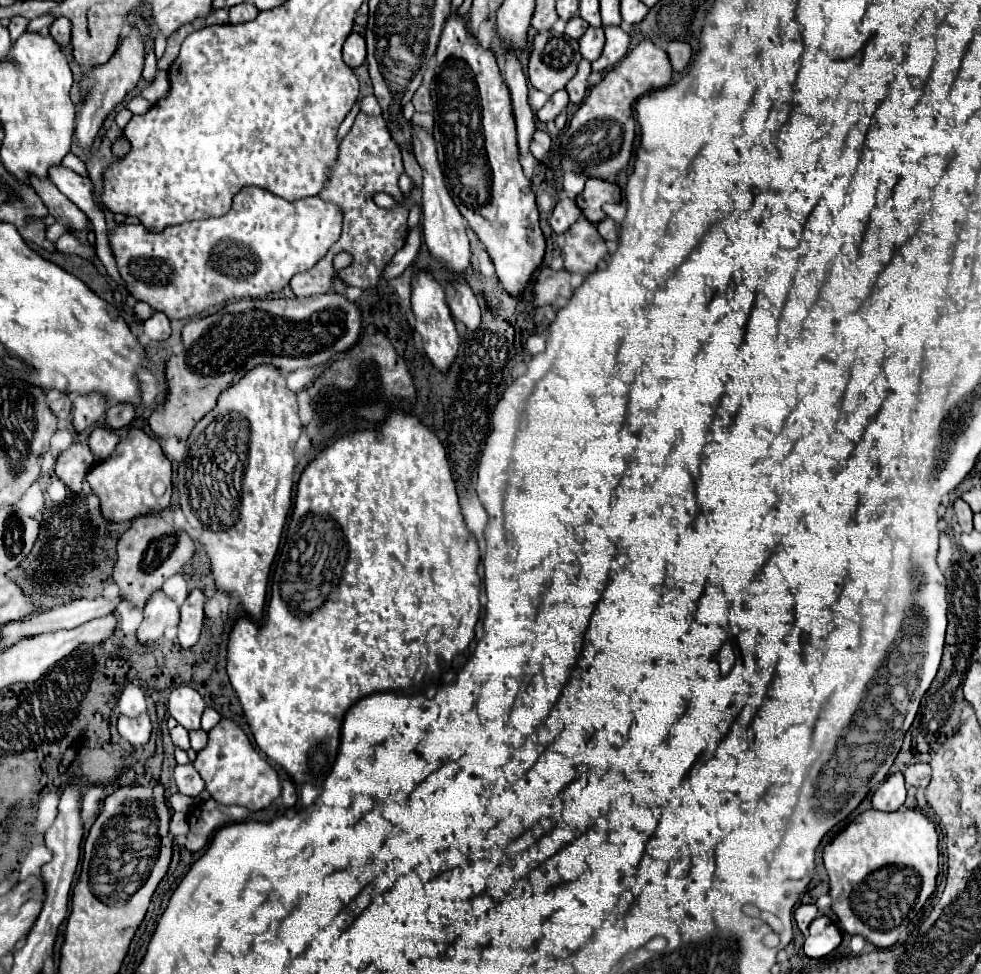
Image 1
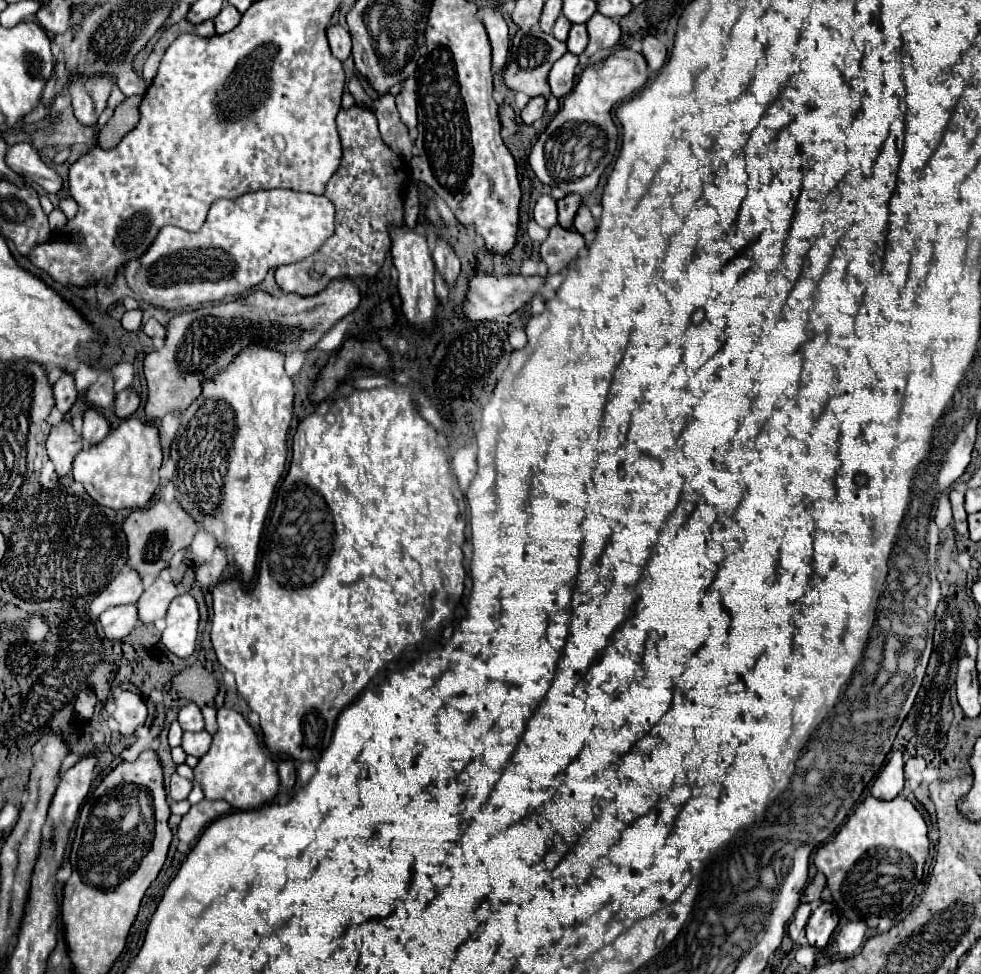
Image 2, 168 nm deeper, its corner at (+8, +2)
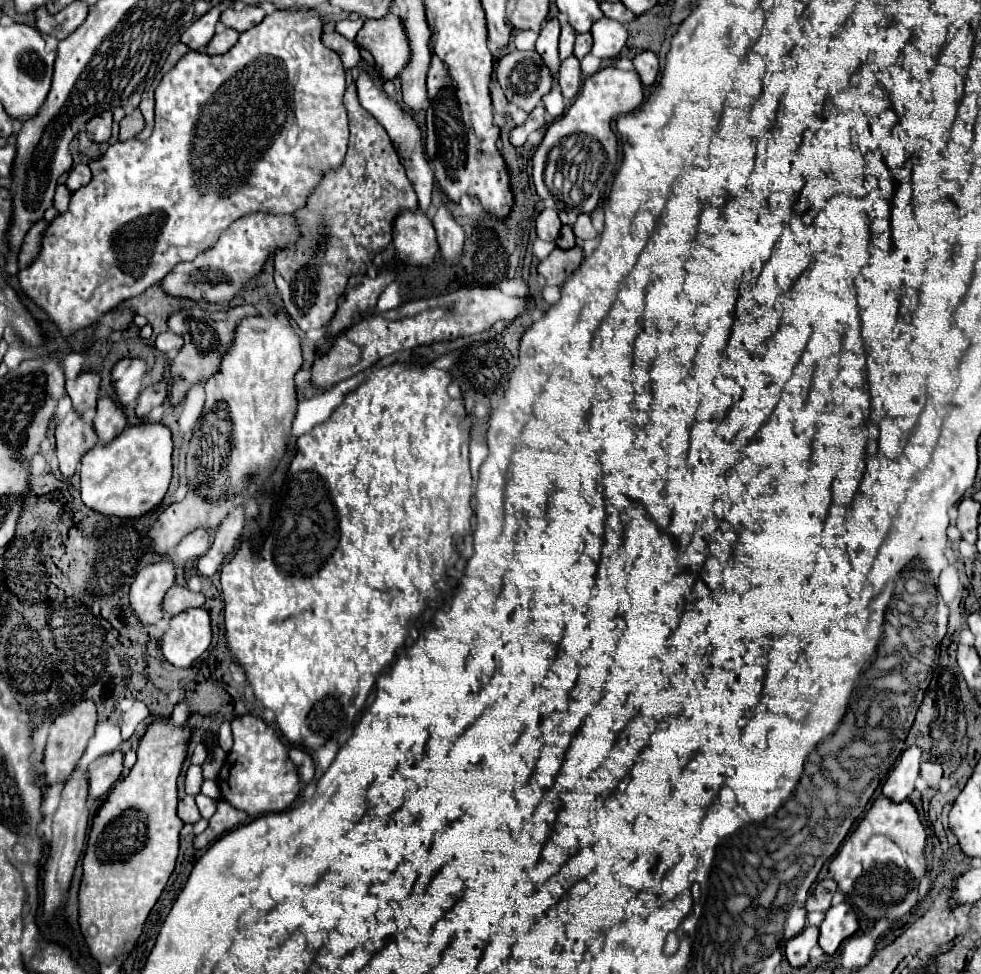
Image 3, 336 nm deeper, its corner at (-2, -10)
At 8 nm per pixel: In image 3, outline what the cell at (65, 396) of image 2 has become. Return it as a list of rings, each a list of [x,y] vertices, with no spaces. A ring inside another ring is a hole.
[[[80,373],[76,379],[66,381],[66,393],[70,395],[76,413],[84,413],[86,409],[96,407],[96,397],[100,389],[98,373]]]

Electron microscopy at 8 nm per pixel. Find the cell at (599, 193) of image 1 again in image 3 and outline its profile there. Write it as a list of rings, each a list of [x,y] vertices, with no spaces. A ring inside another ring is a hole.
[[[564,225],[562,229],[560,229],[560,237],[554,241],[556,243],[556,247],[560,247],[560,249],[572,249],[576,243],[574,243],[574,235],[572,235],[572,227],[570,225]]]

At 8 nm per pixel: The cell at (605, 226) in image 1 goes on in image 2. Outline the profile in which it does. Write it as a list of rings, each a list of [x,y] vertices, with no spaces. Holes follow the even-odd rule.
[[[582,205],[582,207],[578,209],[578,217],[576,217],[576,221],[574,221],[574,229],[580,231],[580,233],[596,231],[596,221],[594,221],[594,217],[592,217],[592,213],[590,213],[590,209],[588,209],[586,205]]]

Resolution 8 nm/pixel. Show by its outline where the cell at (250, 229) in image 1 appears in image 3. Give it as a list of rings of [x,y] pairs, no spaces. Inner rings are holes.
[[[254,213],[240,221],[234,221],[218,239],[218,243],[200,253],[190,263],[180,263],[176,269],[164,277],[160,283],[168,295],[174,297],[188,297],[188,299],[206,299],[206,301],[230,301],[234,299],[244,285],[254,279],[260,269],[264,267],[268,255],[272,255],[278,247],[284,247],[296,241],[296,219],[292,215],[268,215],[268,213]]]

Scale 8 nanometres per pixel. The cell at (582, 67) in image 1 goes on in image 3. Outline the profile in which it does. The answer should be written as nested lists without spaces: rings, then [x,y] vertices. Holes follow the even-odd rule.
[[[574,55],[562,61],[560,75],[558,75],[558,83],[562,87],[564,99],[570,101],[570,99],[576,97],[576,93],[580,89],[580,61]]]

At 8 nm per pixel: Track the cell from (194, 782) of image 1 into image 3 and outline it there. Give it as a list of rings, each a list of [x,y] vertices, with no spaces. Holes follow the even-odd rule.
[[[186,795],[186,797],[178,803],[178,817],[180,817],[184,823],[190,823],[190,825],[194,825],[196,821],[202,819],[202,817],[200,817],[200,811],[198,811],[198,807],[196,807],[194,797]]]

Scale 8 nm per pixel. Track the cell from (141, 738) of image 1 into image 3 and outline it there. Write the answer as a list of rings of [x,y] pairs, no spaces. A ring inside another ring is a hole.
[[[136,701],[136,703],[122,715],[122,725],[120,725],[120,727],[122,727],[122,739],[130,739],[132,733],[134,733],[134,729],[136,729],[136,725],[142,723],[148,715],[150,715],[150,713],[148,713],[148,707],[146,707],[144,703]]]

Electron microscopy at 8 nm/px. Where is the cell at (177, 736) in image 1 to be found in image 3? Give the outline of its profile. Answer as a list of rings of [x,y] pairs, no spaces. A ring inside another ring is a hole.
[[[190,765],[188,773],[186,773],[186,793],[188,795],[198,795],[200,793],[200,787],[204,783],[204,777],[202,777],[202,767],[198,765]]]

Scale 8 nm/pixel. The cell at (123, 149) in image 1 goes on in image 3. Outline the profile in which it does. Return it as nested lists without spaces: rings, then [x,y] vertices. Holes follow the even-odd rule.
[[[134,109],[132,113],[128,113],[122,121],[120,121],[120,141],[128,141],[132,139],[136,133],[140,133],[144,127],[144,119],[142,113],[138,109]]]

